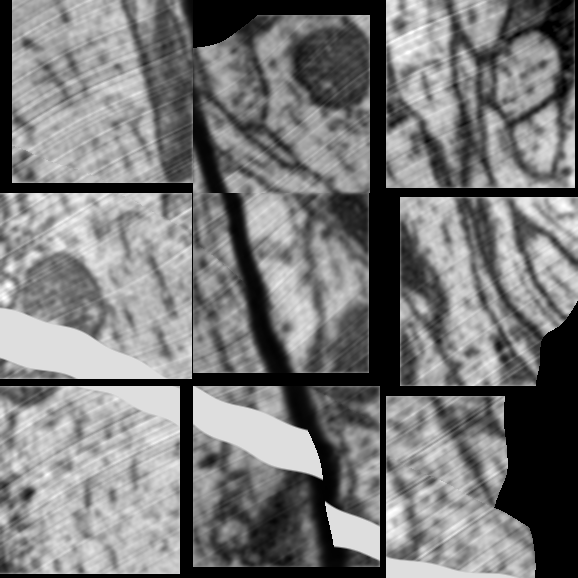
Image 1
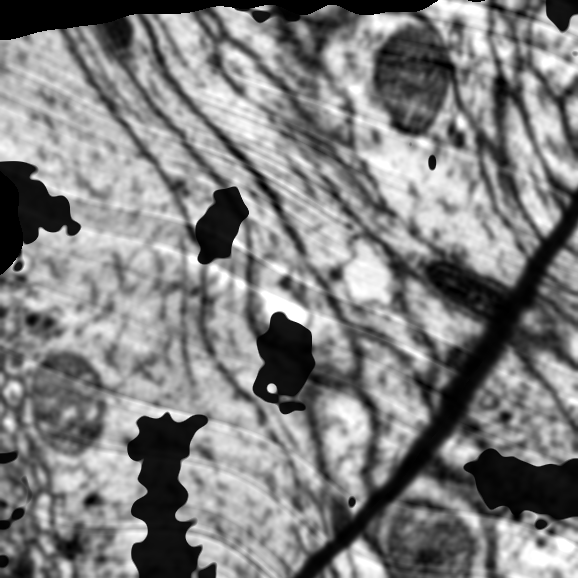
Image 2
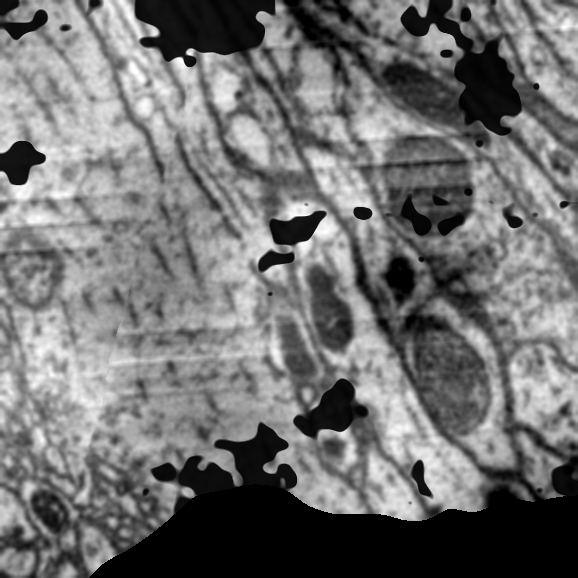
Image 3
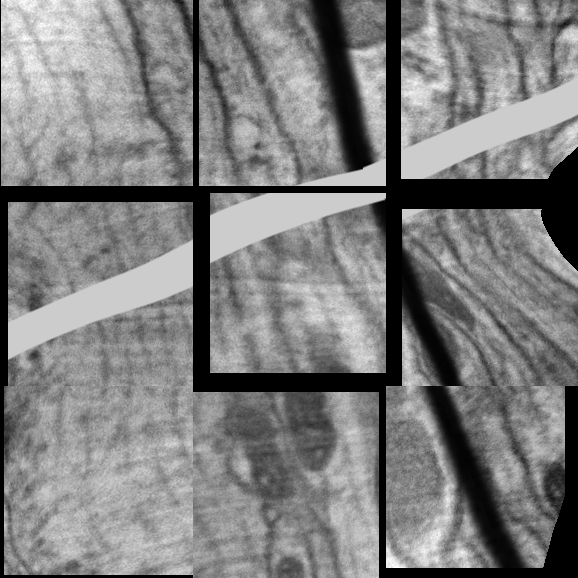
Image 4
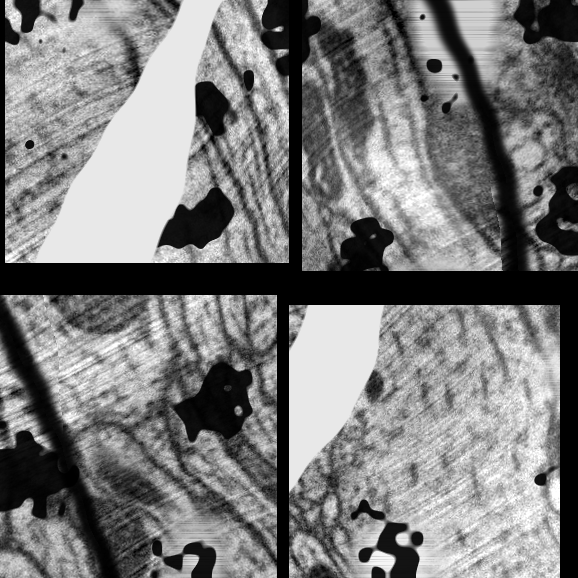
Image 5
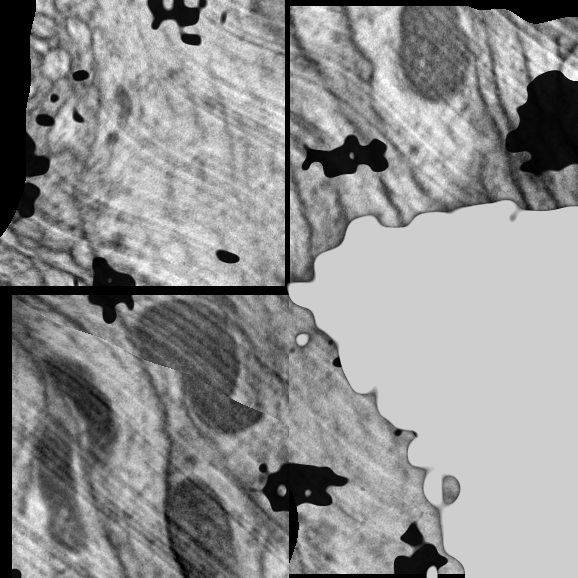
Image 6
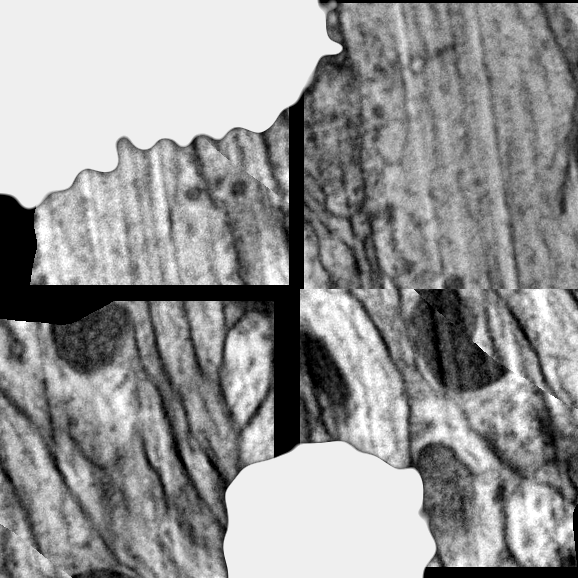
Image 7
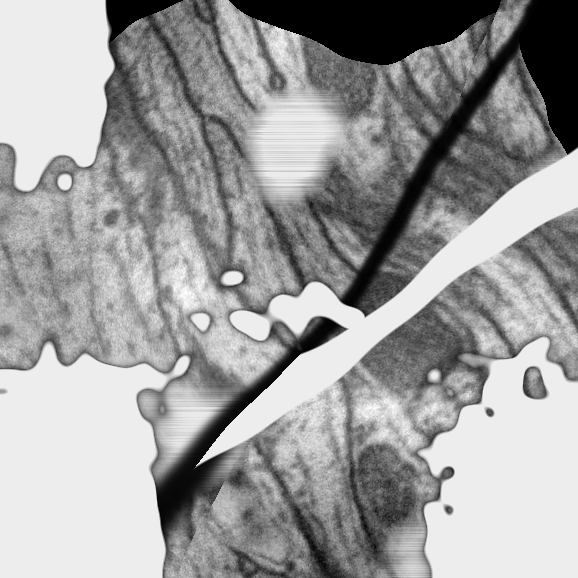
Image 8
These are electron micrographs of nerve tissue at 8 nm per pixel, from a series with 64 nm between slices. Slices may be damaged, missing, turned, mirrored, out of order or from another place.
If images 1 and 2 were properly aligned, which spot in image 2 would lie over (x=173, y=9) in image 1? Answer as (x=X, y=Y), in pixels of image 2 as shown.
(x=129, y=65)

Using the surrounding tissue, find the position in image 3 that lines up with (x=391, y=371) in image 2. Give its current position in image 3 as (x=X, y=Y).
(x=343, y=190)

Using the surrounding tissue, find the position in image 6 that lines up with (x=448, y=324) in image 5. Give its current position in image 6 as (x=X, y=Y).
(x=197, y=60)

